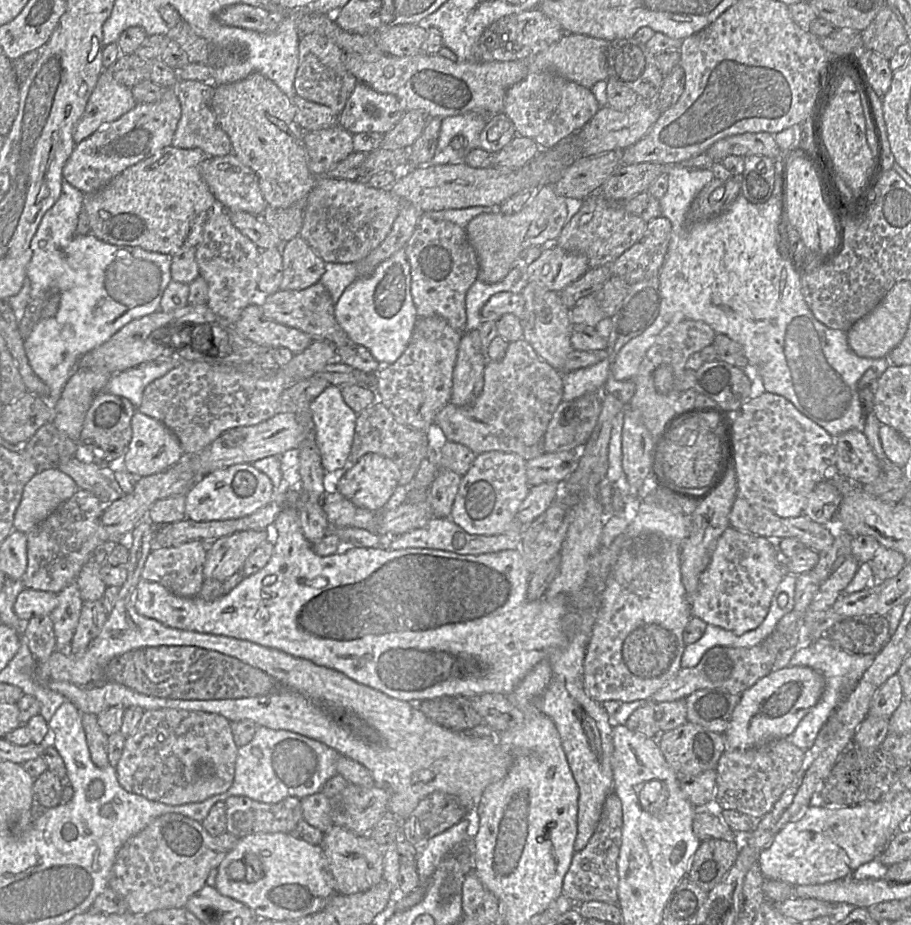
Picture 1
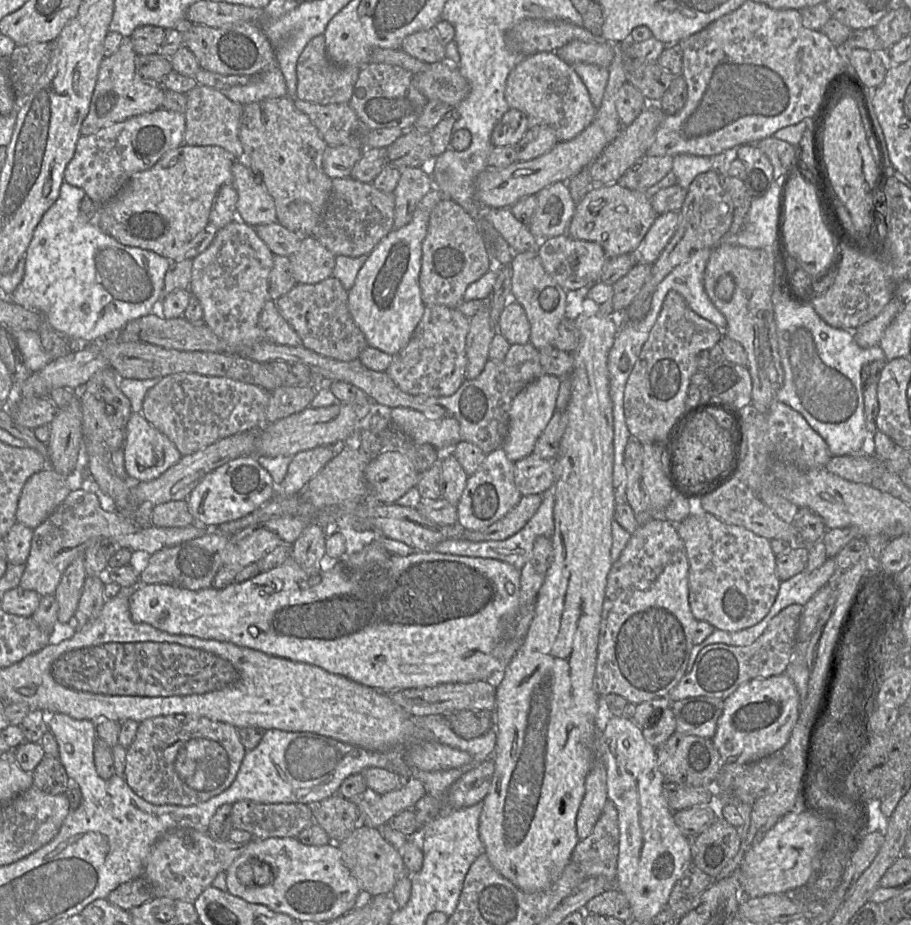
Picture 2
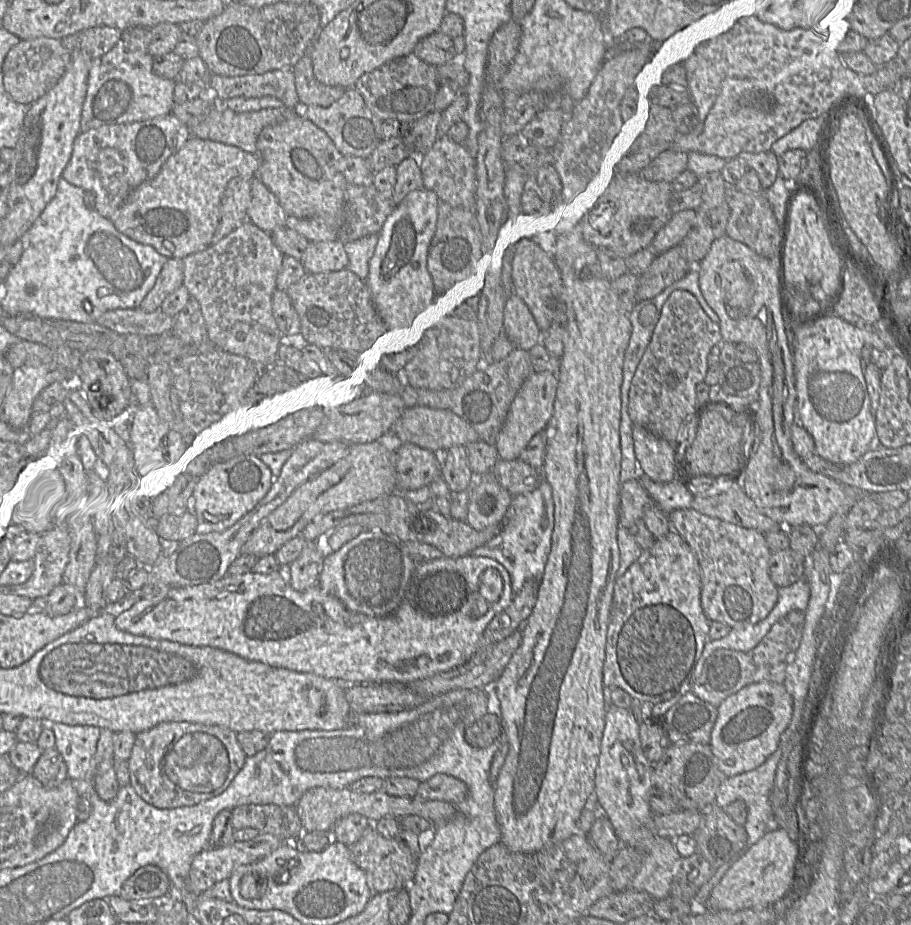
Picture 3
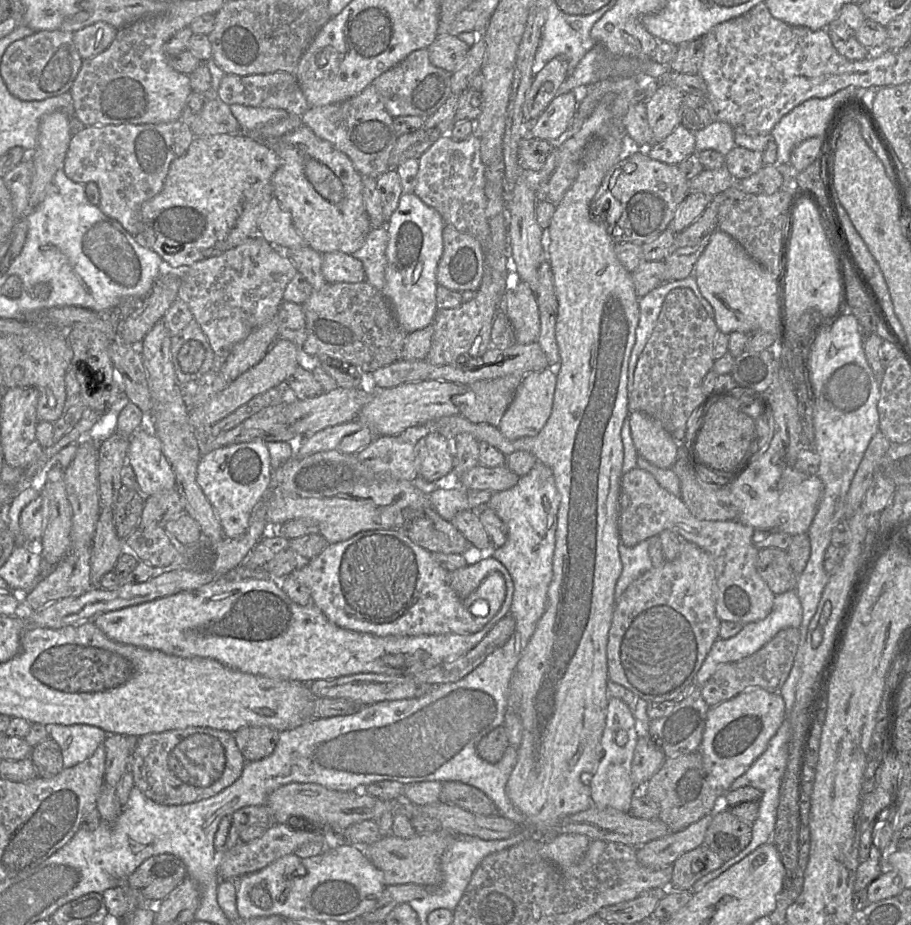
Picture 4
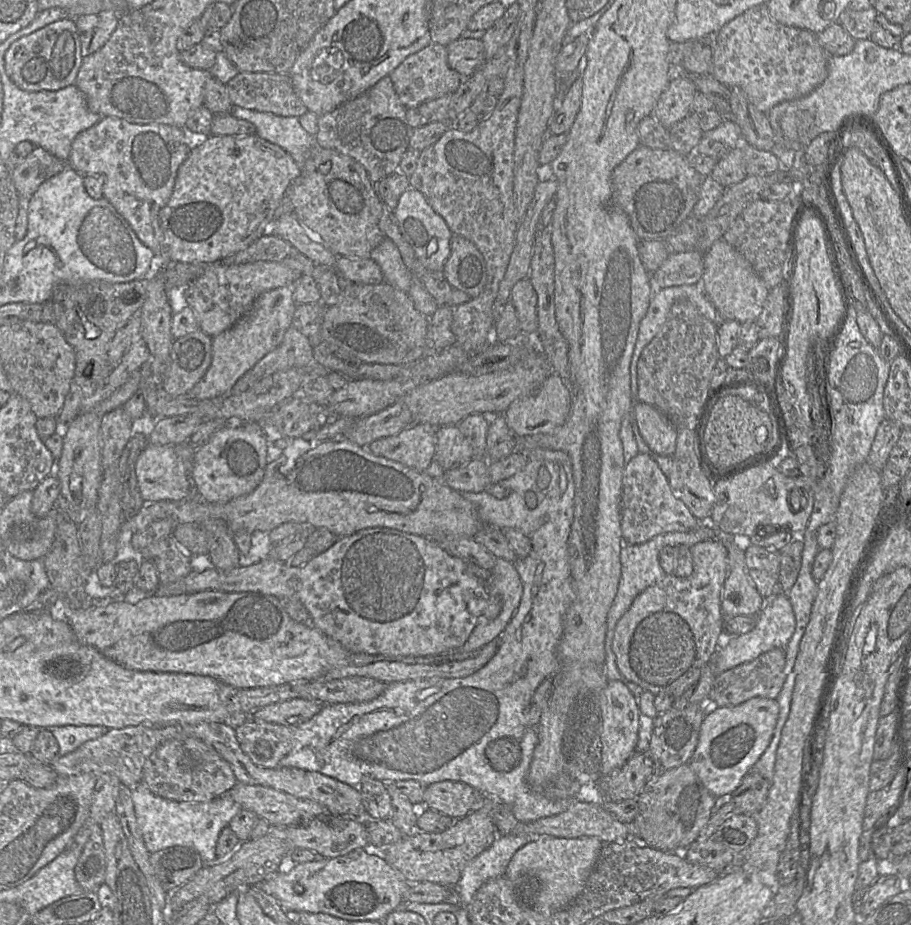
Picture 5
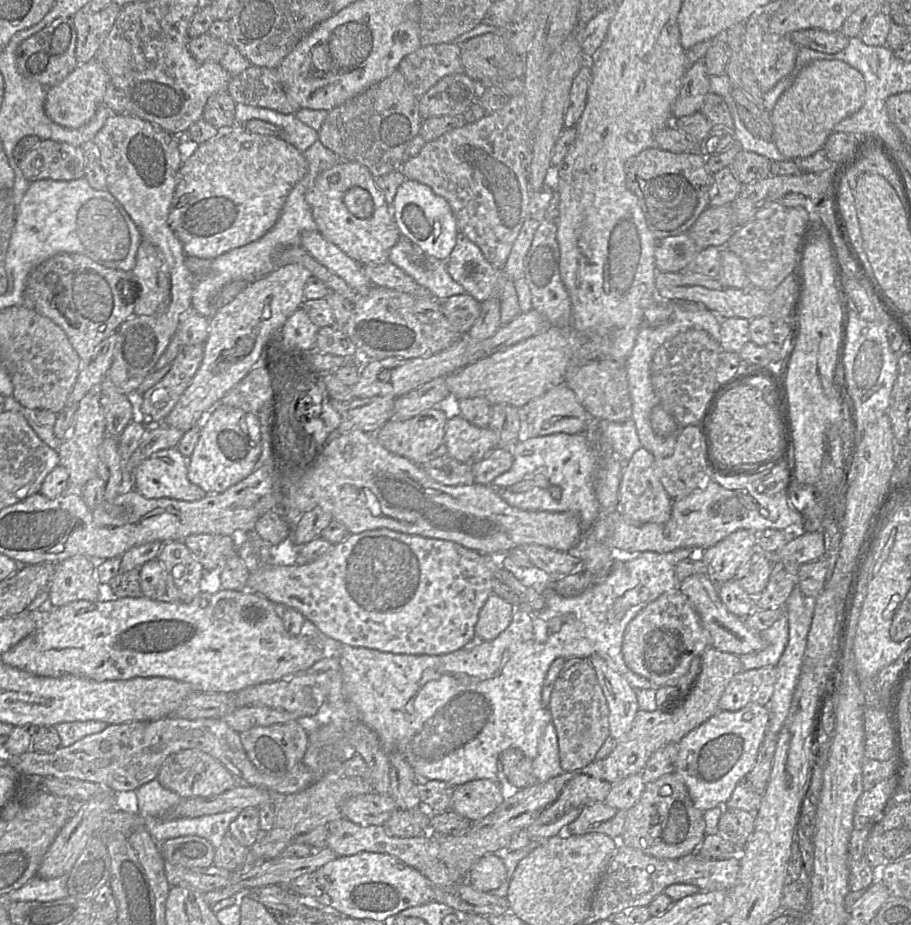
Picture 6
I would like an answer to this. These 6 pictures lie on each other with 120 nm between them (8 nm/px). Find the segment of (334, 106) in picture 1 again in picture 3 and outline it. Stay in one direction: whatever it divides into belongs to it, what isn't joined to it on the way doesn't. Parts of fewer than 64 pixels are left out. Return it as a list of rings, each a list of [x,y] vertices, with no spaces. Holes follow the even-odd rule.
[[[309,52],[304,54],[292,67],[299,101],[306,105],[328,107],[340,99],[346,89],[319,82],[313,73],[313,63]]]

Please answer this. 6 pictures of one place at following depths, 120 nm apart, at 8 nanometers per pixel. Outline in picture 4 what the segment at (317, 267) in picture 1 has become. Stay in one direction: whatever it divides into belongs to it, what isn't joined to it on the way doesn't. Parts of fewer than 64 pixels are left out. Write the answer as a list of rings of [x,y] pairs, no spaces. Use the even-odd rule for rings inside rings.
[[[344,252],[322,254],[321,271],[327,283],[359,283],[365,281],[362,262]]]

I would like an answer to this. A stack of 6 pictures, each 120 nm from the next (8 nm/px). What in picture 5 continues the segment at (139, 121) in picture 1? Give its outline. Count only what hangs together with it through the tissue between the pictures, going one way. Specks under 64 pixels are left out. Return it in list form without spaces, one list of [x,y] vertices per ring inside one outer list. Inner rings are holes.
[[[104,117],[76,136],[67,162],[83,176],[105,176],[104,198],[127,220],[141,242],[154,252],[155,268],[157,260],[169,259],[164,255],[159,212],[169,201],[177,171],[191,151],[185,143],[183,127],[135,124],[117,117]]]

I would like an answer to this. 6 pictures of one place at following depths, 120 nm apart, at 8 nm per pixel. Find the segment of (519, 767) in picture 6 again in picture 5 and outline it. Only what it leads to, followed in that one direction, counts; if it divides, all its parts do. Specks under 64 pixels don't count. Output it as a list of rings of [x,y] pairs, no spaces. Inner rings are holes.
[[[502,737],[491,741],[485,755],[490,765],[499,772],[509,772],[521,761],[519,741],[512,737]]]

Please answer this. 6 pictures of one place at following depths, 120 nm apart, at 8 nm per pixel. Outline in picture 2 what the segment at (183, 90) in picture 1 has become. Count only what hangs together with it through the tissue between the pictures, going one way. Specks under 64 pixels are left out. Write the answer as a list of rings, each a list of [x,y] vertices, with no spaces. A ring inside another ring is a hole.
[[[197,85],[185,94],[186,128],[183,143],[189,146],[219,146],[236,160],[244,159],[244,150],[239,139],[243,105],[232,102],[221,91]]]

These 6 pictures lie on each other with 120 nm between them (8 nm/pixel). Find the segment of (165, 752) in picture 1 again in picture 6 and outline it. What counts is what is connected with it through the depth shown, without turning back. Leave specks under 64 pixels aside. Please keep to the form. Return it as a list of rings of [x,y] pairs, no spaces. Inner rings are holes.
[[[197,749],[181,750],[169,755],[156,779],[164,788],[177,793],[182,798],[215,796],[238,784],[237,779],[220,761]]]

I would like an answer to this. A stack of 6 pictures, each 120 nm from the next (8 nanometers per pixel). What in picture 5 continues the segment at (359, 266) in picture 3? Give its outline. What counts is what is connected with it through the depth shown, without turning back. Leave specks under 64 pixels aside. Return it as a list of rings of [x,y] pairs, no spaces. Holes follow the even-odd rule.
[[[385,237],[370,253],[383,273],[384,281],[407,292],[412,282],[413,273],[405,265],[395,243]]]

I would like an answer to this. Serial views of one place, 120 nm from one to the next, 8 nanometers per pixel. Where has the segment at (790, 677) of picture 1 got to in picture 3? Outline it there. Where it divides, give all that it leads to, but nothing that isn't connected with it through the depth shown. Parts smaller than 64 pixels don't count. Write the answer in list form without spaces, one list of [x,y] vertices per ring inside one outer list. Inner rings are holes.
[[[752,683],[727,697],[718,706],[709,742],[722,777],[732,777],[764,763],[778,748],[792,713],[793,699],[783,683]]]

